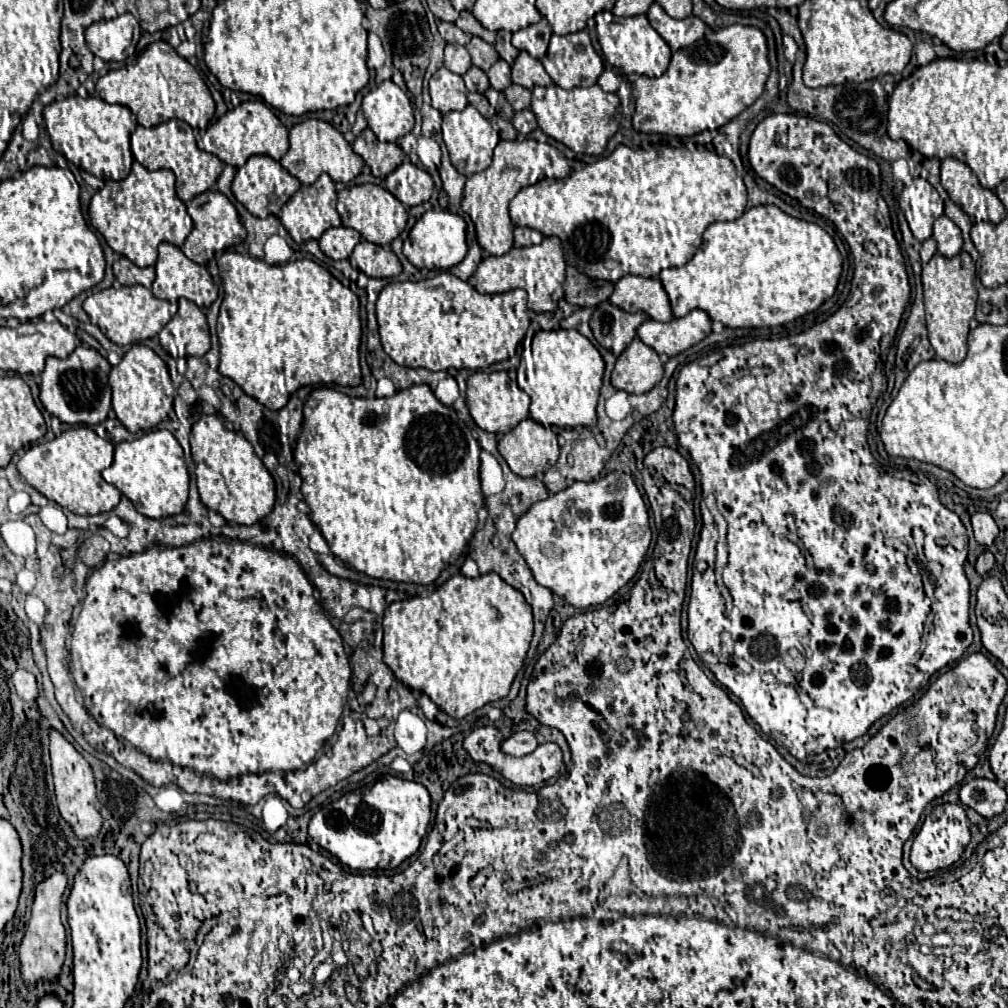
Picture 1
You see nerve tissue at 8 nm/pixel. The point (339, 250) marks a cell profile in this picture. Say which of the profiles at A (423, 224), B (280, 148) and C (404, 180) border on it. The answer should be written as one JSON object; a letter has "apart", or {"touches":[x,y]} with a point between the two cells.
{"A":"apart","B":"apart","C":"apart"}

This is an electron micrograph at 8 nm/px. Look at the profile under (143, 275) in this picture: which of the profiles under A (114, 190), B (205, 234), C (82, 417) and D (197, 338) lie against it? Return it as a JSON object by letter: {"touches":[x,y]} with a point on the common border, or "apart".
{"A":{"touches":[135,263]},"B":"apart","C":"apart","D":"apart"}

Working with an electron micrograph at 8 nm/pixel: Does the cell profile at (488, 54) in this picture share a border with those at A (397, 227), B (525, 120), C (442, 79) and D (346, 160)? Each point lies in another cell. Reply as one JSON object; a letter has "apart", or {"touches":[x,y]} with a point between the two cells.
{"A":"apart","B":"apart","C":"apart","D":"apart"}

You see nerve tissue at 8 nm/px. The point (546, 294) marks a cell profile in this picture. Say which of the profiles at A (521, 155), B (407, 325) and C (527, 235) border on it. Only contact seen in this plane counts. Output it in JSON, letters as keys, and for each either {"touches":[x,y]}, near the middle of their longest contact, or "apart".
{"A":{"touches":[500,255]},"B":{"touches":[503,292]},"C":{"touches":[530,245]}}

